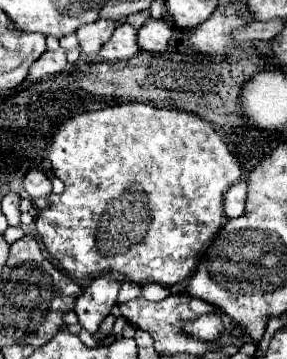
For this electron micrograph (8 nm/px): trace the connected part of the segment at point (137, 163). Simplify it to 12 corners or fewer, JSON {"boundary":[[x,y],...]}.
{"boundary":[[197,115],[67,119],[37,215],[73,279],[175,285],[241,167]]}

